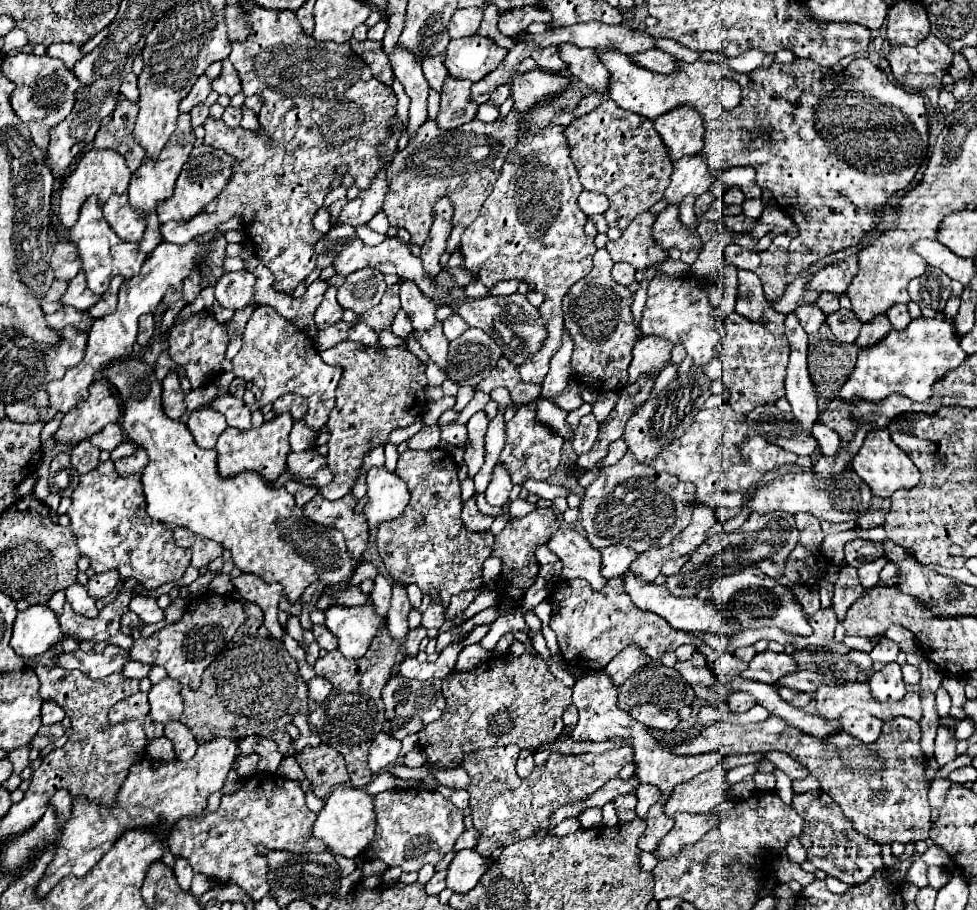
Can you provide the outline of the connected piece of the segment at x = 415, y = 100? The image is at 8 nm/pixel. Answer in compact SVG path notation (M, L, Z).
M400 44L394 46L392 52L386 54L394 76L404 84L406 94L410 96L410 120L408 120L408 136L414 136L414 132L426 122L426 98L428 98L428 84L422 74L420 62L408 48L402 48Z

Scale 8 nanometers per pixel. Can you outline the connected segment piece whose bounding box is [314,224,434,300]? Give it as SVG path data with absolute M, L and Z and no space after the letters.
M340 224L340 226L332 226L330 232L324 234L324 236L314 244L314 252L318 254L318 268L320 268L320 270L326 268L326 266L334 266L336 274L348 276L348 274L352 274L352 272L356 272L356 270L360 270L360 268L366 268L366 266L378 268L378 270L382 270L382 274L398 274L398 276L404 278L404 280L406 280L406 278L408 278L408 280L416 280L418 288L420 288L426 296L430 296L430 298L434 300L434 284L430 284L430 280L434 280L434 278L426 278L420 258L412 256L408 244L404 244L398 236L386 236L380 244L368 246L368 244L364 244L364 242L356 236L354 228Z

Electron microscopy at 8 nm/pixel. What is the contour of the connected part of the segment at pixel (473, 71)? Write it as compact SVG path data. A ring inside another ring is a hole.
M458 38L450 40L444 52L444 64L454 78L468 78L478 82L502 62L506 52L508 50L498 46L492 38Z

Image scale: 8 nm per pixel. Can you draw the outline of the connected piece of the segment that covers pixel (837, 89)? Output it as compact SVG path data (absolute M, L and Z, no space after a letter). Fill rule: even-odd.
M618 50L602 52L600 60L610 72L608 98L620 108L648 120L656 120L680 106L690 106L702 116L706 128L702 158L708 162L708 168L716 178L734 166L752 166L756 170L756 184L770 190L776 204L798 226L798 236L792 238L788 248L786 272L790 274L806 270L830 252L858 244L866 232L876 228L874 218L864 216L874 216L874 212L884 206L894 192L906 188L926 158L928 120L924 98L890 82L888 76L868 58L856 58L842 74L834 74L806 58L796 58L786 66L774 62L770 68L756 68L748 74L734 72L732 78L742 86L742 102L734 110L724 110L718 98L714 98L712 62L678 62L676 72L658 74L638 68Z

